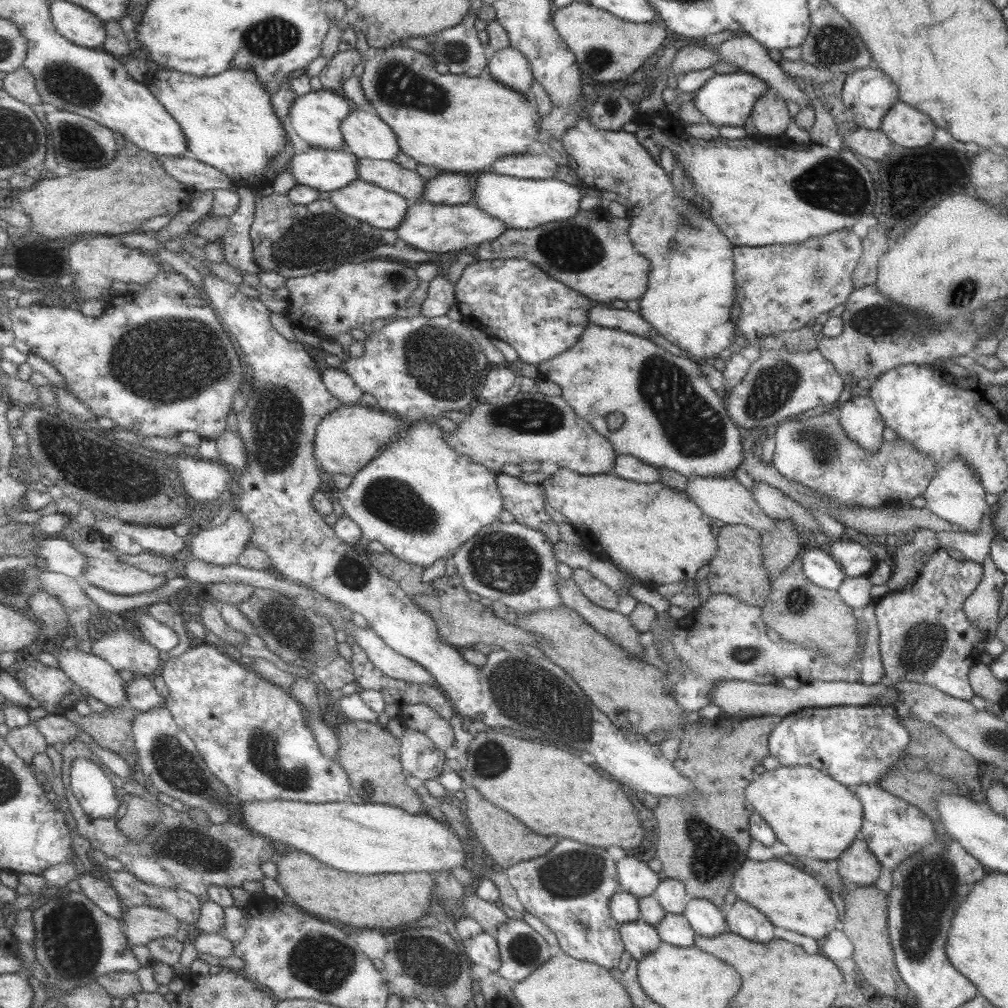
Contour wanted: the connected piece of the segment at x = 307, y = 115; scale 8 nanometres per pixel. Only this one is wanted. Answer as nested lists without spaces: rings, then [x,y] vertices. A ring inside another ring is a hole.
[[[322,88],[320,90],[313,90],[304,96],[298,96],[290,109],[290,118],[299,136],[312,147],[345,150],[349,147],[343,126],[355,109],[355,103],[348,99],[341,91]]]

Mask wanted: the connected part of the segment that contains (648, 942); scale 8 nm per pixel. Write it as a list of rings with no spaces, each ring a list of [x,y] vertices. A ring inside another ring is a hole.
[[[642,920],[621,923],[621,938],[626,951],[637,961],[654,953],[662,944],[656,927]]]

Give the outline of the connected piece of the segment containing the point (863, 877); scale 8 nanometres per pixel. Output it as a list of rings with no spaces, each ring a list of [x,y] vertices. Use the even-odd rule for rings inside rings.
[[[858,837],[836,859],[838,873],[849,886],[874,885],[882,866],[867,842]]]

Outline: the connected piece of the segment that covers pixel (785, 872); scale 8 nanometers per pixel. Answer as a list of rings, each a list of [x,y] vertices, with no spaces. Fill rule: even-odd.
[[[785,857],[767,861],[746,860],[744,866],[733,874],[731,890],[737,898],[765,914],[775,927],[798,932],[802,936],[821,939],[840,926],[839,910],[828,895],[823,883],[804,872]]]

